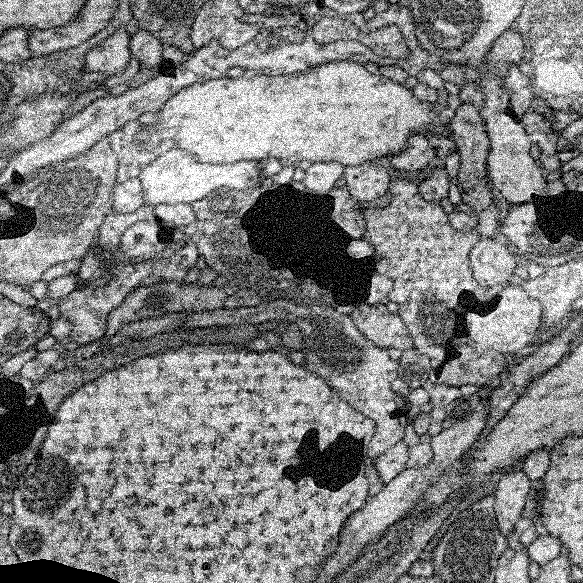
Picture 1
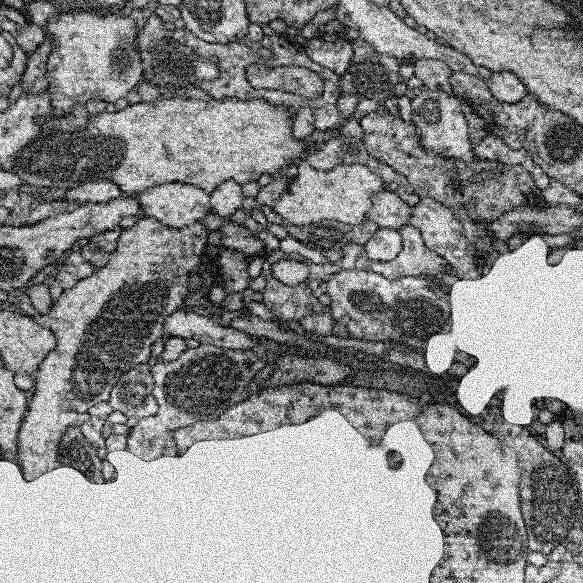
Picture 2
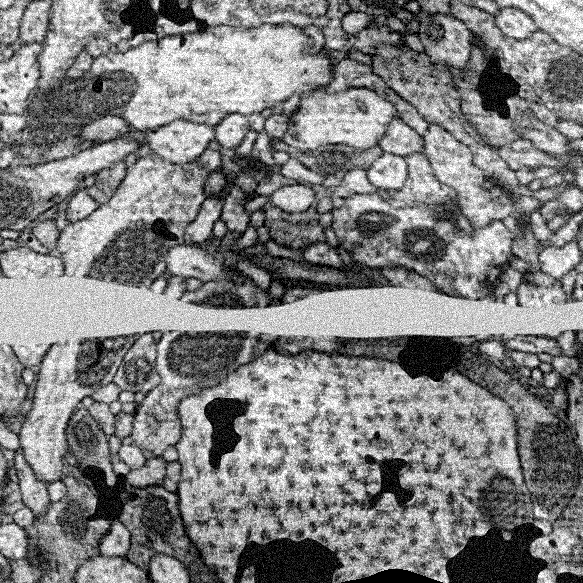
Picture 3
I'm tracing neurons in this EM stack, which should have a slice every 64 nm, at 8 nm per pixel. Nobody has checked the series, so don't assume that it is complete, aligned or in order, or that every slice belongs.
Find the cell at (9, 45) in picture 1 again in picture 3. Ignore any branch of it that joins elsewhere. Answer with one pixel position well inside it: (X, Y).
(513, 23)

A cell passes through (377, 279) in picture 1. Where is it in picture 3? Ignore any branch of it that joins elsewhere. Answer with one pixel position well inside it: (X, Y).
(182, 260)

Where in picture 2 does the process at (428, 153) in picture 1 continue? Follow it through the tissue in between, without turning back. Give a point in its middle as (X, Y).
(101, 192)

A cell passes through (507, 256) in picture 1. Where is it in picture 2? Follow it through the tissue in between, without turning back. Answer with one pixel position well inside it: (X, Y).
(40, 295)

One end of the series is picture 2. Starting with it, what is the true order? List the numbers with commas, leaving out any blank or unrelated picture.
2, 3, 1

